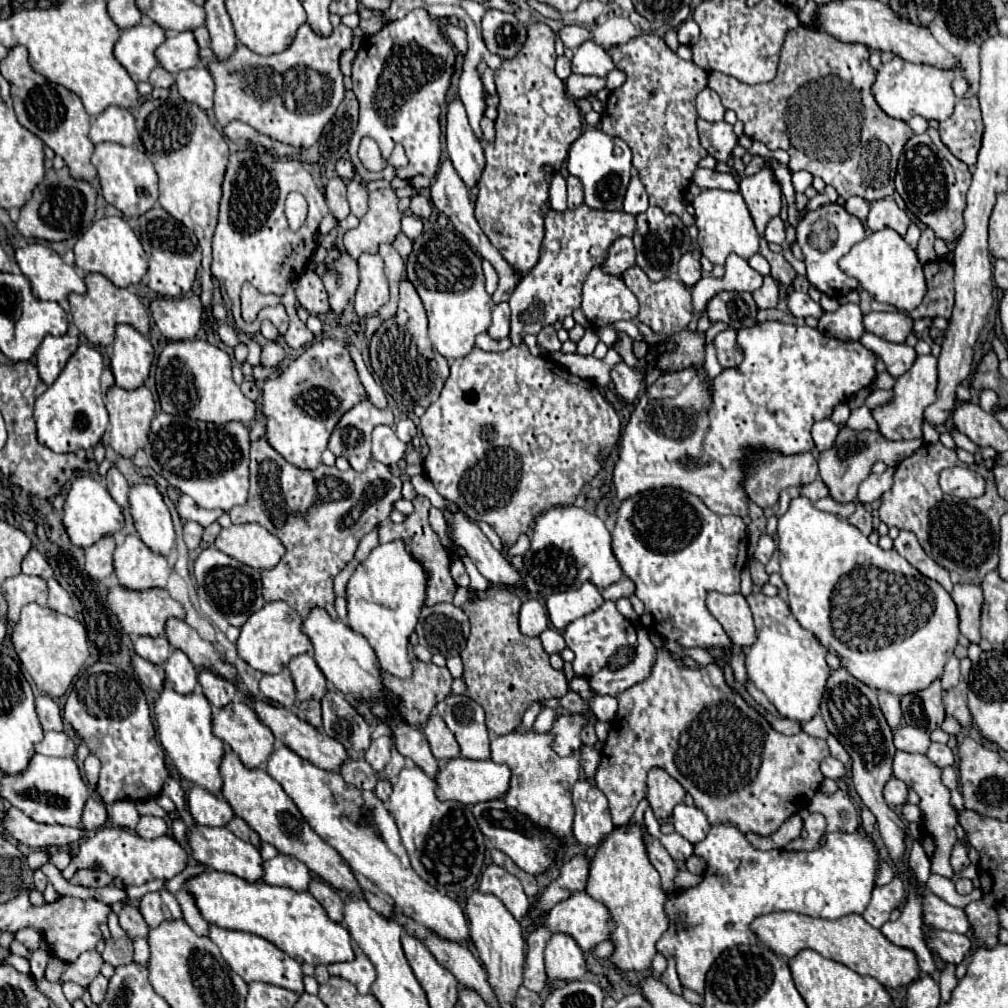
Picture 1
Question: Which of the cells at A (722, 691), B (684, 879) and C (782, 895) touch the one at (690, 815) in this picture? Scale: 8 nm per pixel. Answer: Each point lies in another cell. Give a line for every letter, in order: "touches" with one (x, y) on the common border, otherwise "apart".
A: touches (703, 813)
B: apart
C: touches (704, 837)

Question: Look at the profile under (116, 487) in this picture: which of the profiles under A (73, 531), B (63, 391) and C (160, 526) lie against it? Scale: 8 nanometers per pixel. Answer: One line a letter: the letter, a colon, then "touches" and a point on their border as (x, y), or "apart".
A: touches (114, 499)
B: apart
C: touches (128, 501)

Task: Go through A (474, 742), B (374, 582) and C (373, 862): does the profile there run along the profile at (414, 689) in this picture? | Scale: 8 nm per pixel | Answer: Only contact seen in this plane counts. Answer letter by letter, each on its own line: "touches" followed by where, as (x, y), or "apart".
A: touches (441, 701)
B: touches (400, 677)
C: apart

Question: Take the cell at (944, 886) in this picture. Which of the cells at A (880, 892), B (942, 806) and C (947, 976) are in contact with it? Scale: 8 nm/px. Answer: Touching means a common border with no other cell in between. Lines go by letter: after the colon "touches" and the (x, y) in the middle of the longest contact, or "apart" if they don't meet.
A: apart
B: touches (941, 875)
C: apart

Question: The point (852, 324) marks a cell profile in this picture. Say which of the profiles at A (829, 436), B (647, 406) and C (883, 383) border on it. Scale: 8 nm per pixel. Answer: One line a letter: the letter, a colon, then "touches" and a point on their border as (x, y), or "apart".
A: apart
B: touches (834, 337)
C: apart

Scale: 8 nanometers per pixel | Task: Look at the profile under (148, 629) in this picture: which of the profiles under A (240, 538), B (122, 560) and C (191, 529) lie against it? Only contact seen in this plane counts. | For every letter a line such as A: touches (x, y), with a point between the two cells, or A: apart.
A: apart
B: touches (140, 591)
C: apart

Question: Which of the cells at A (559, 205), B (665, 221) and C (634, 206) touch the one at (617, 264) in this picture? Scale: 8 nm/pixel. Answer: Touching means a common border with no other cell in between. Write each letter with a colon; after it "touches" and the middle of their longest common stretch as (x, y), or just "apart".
A: apart
B: touches (635, 250)
C: apart

